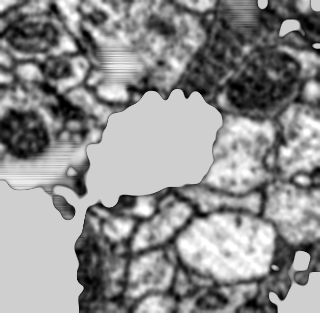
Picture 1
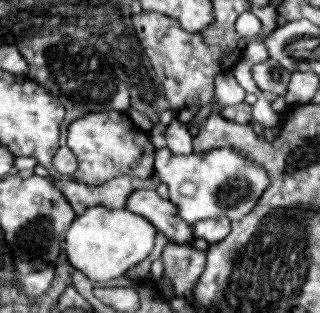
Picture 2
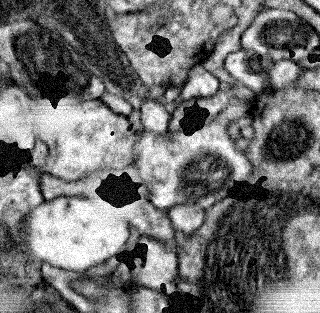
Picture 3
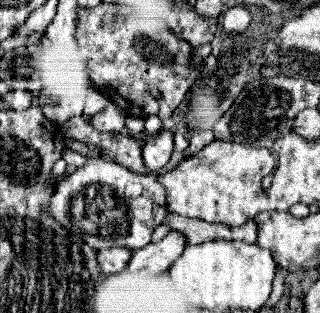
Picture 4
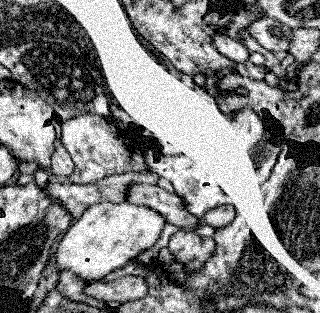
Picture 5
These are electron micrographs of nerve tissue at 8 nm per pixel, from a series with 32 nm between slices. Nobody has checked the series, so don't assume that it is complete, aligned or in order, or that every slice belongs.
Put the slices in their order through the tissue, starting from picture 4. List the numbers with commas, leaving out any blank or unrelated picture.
4, 1, 3, 2, 5

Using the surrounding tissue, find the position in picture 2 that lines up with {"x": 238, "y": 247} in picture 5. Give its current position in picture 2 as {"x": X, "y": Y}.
{"x": 227, "y": 265}

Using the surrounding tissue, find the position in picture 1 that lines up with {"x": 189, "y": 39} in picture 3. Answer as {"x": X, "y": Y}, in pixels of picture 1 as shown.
{"x": 127, "y": 43}

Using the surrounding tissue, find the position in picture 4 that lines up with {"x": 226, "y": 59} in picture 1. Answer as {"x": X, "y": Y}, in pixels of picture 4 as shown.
{"x": 222, "y": 89}

